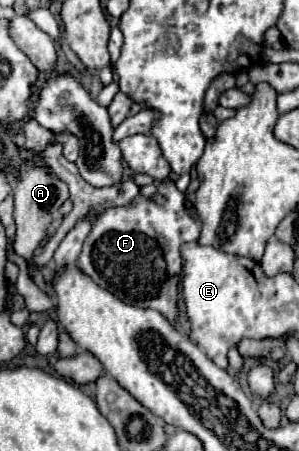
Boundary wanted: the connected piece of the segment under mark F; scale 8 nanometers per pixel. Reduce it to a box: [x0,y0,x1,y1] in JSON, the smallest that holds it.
[79,181,199,321]

